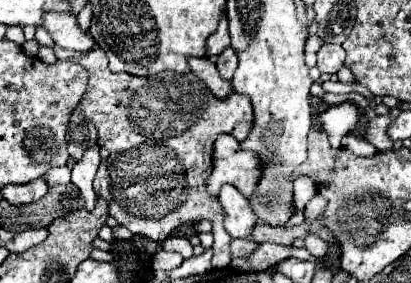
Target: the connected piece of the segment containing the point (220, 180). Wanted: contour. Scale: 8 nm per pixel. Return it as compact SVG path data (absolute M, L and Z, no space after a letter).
M218 135L212 149L212 171L206 179L206 191L216 195L222 185L230 183L246 197L256 189L260 177L260 161L254 153L242 151L232 135Z

